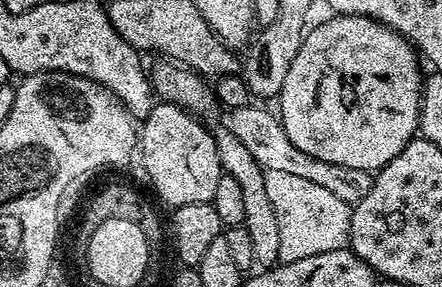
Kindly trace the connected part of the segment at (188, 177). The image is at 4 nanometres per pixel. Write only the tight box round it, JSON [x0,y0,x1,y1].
[138,100,222,207]

